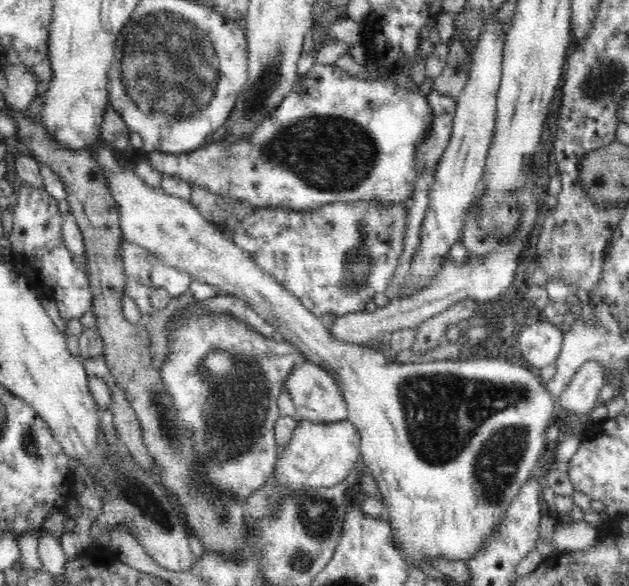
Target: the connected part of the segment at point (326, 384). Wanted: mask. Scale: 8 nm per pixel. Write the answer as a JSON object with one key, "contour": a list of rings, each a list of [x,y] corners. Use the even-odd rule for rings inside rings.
{"contour":[[[301,360],[286,377],[282,387],[296,404],[297,418],[314,422],[332,423],[347,419],[347,407],[337,381],[328,369],[310,361]]]}

